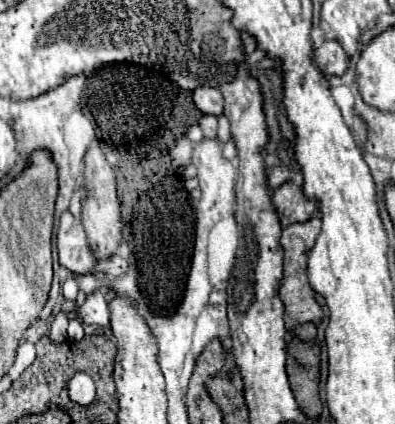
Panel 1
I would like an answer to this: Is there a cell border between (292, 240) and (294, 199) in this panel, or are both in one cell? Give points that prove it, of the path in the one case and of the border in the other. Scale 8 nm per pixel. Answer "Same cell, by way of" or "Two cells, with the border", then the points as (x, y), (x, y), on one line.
Two cells, with the border (283, 228), (288, 227), (293, 223), (302, 223), (308, 221), (312, 216), (317, 214)

